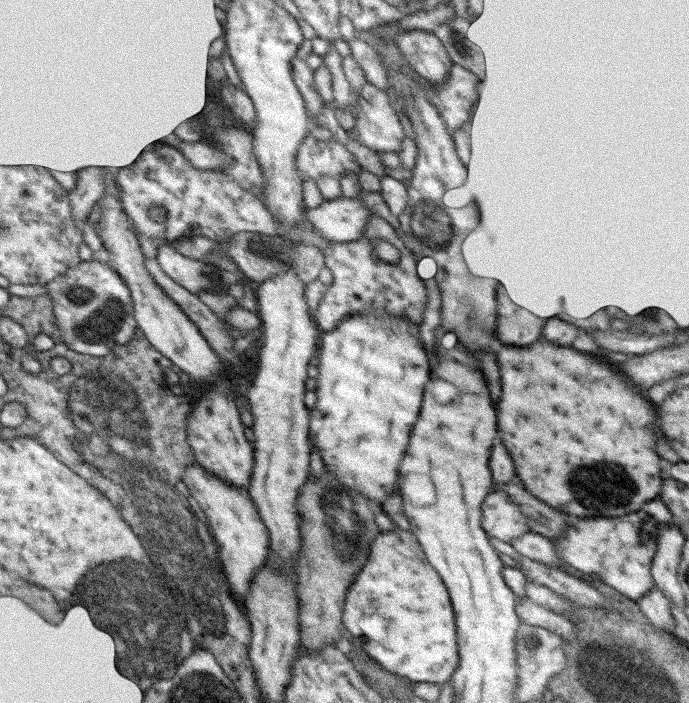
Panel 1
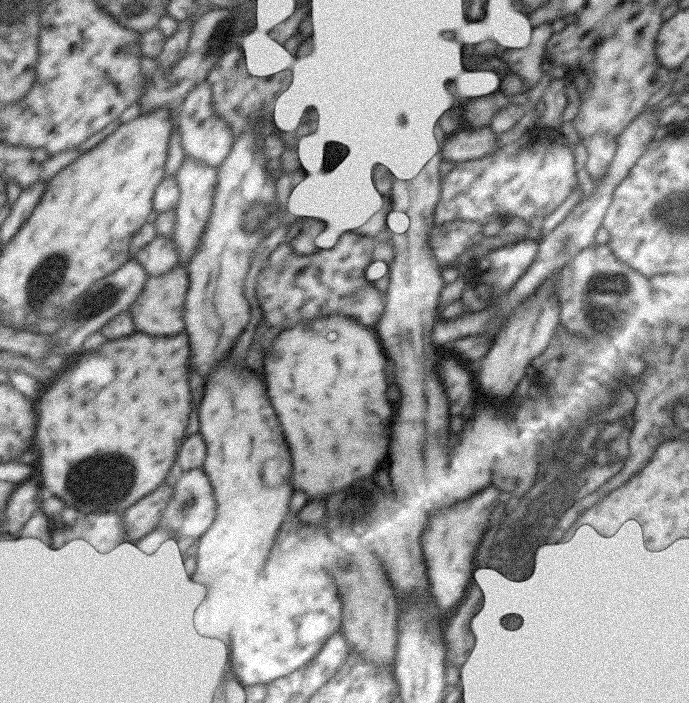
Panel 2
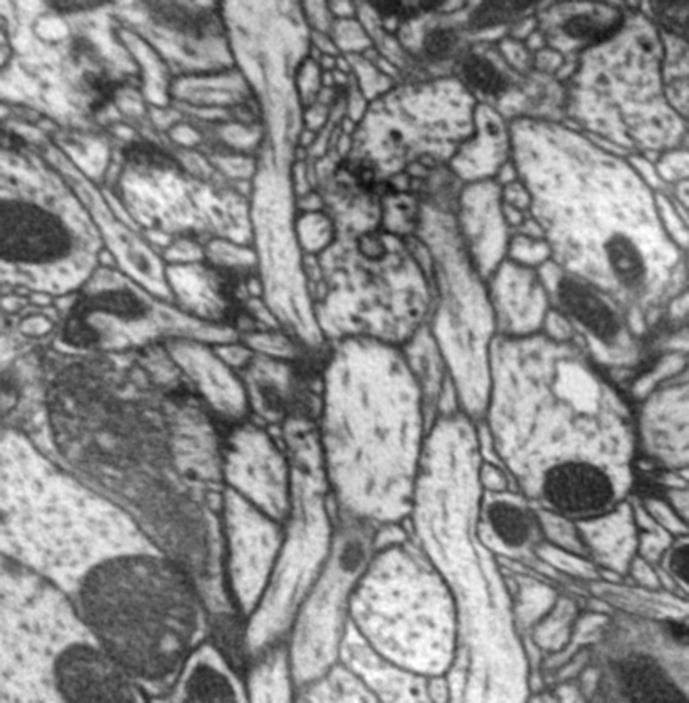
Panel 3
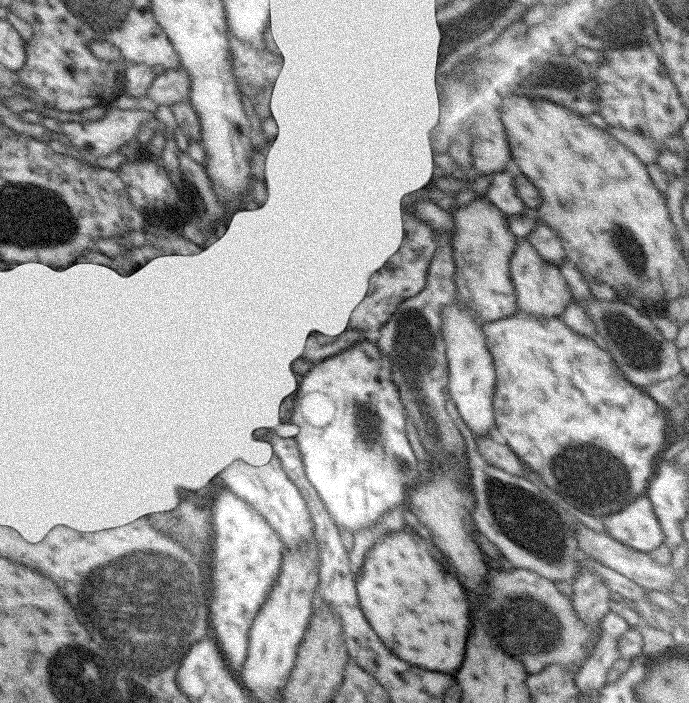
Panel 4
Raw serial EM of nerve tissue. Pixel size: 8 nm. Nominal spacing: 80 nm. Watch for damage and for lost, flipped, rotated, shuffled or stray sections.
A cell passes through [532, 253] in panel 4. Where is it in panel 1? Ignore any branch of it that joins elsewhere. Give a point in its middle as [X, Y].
[521, 320]

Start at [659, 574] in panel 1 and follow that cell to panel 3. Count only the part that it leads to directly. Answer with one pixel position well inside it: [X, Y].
[655, 538]

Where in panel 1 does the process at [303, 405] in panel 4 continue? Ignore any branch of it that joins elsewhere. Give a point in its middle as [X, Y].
[373, 371]

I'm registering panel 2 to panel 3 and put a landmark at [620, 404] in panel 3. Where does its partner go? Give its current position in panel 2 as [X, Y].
[44, 393]

